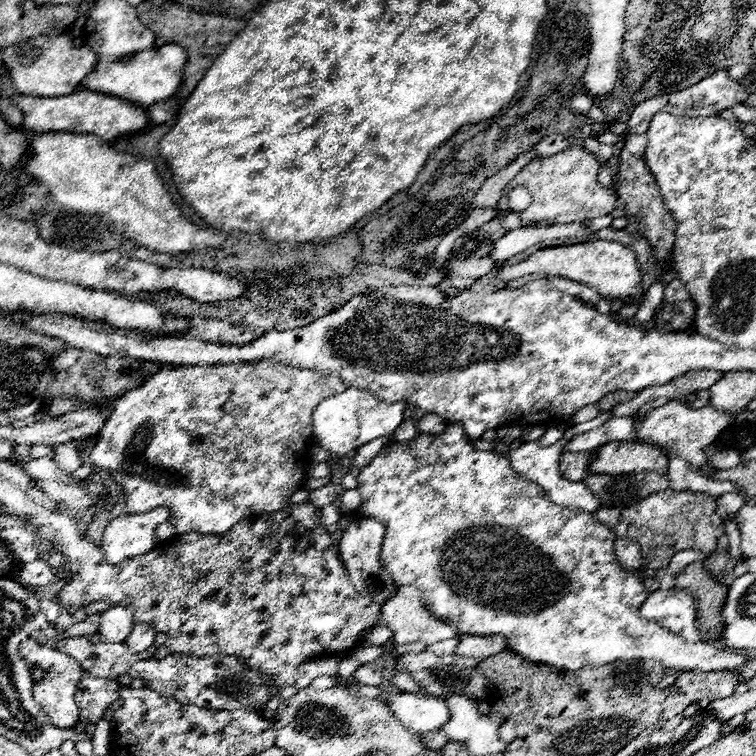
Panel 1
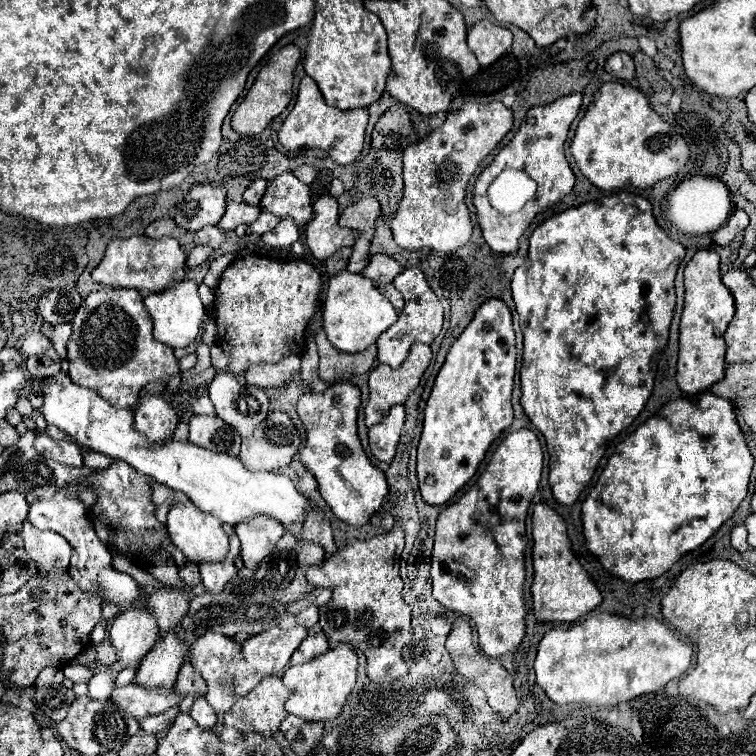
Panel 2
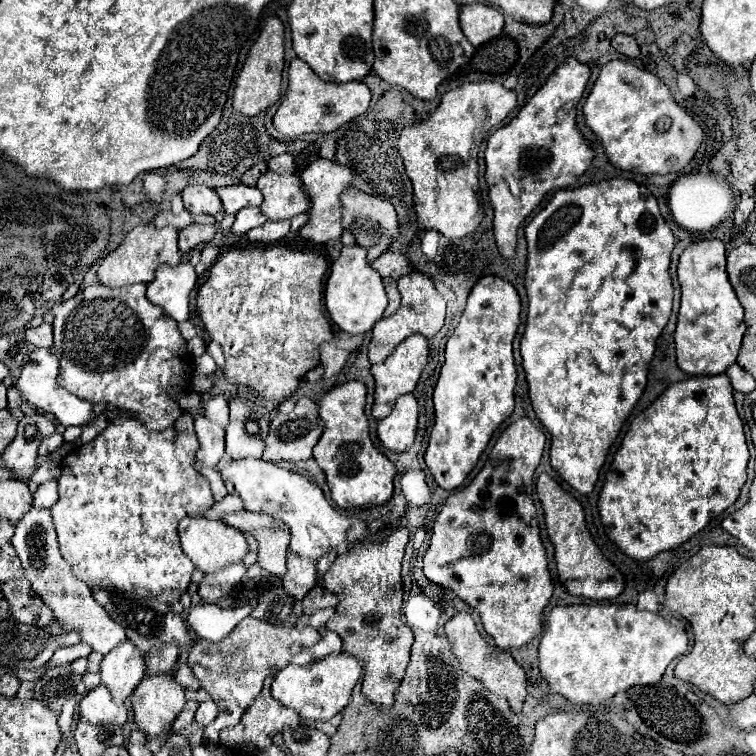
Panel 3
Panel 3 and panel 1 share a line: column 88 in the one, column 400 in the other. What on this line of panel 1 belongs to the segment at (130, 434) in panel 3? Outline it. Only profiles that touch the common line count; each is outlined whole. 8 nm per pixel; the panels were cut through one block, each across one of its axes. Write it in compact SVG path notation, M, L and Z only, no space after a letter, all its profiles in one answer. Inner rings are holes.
M448 424L442 434L418 434L410 442L390 440L378 452L378 456L366 468L360 470L356 480L358 480L358 492L362 496L358 514L364 518L380 520L386 528L384 542L382 542L382 562L384 562L386 570L392 574L392 578L398 586L416 586L422 592L424 604L430 606L428 610L442 622L448 622L450 626L454 626L458 630L458 634L482 634L482 636L484 634L500 634L506 638L508 648L516 650L524 660L548 664L548 666L562 668L562 670L580 670L584 666L602 666L602 664L610 664L616 660L656 660L668 668L678 668L678 670L730 672L748 662L748 656L744 656L742 652L734 652L726 646L720 648L710 642L686 642L682 636L664 630L658 622L642 620L638 610L644 604L644 600L648 598L648 592L634 572L626 572L616 562L614 532L610 532L610 528L606 528L604 524L598 524L590 512L578 512L578 510L562 508L562 506L550 502L546 492L538 484L518 476L512 470L508 458L504 458L498 452L476 450L466 440L460 424Z

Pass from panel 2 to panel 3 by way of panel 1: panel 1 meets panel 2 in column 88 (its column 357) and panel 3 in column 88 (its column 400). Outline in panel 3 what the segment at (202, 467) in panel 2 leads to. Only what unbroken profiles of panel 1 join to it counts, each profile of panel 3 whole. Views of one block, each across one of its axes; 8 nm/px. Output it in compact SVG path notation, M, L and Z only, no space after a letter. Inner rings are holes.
M38 348L28 356L28 362L22 366L22 374L16 380L16 388L20 388L20 394L26 398L26 402L30 406L54 414L54 418L64 426L86 426L86 424L90 424L96 418L92 412L92 404L88 400L80 400L78 396L72 396L68 390L60 388L56 376L58 376L56 356L52 356L48 348Z

